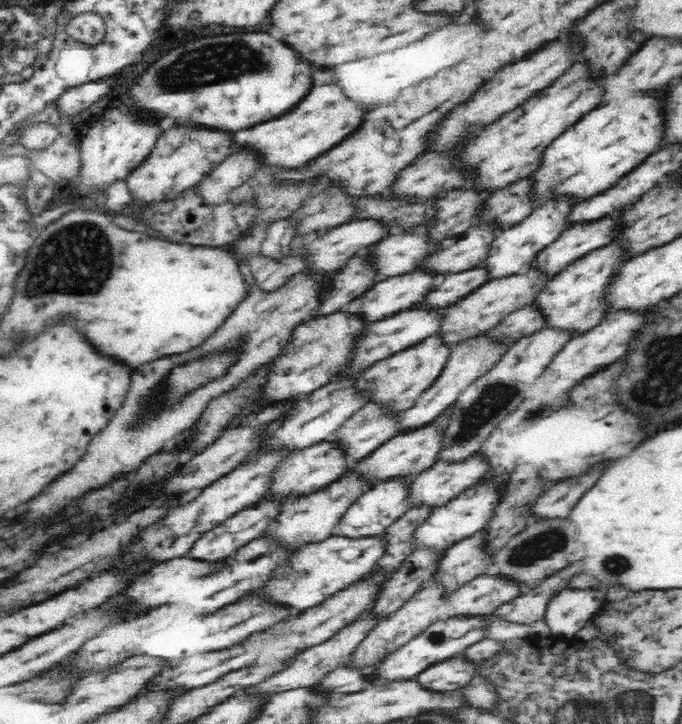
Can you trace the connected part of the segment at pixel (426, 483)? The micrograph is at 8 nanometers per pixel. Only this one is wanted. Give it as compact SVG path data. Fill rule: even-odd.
M421 472L411 478L397 477L384 483L373 484L372 488L364 491L346 508L333 534L351 539L382 536L386 532L385 528L400 518L406 509L420 506L436 507L438 488L431 482L438 480L437 476L438 473L435 472Z

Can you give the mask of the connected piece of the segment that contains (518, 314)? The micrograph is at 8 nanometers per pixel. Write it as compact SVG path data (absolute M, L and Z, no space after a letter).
M531 303L512 311L502 320L488 330L482 331L480 335L486 337L488 341L494 341L497 344L512 344L520 338L530 336L538 330L550 328L552 331L566 332L567 329L558 328L557 324L548 324L543 322L543 316L537 311L537 308Z

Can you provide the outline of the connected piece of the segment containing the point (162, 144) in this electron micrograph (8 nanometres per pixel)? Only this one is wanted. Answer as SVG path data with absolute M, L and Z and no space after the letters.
M200 128L166 129L146 160L130 172L124 183L137 204L148 206L174 201L185 191L197 188L200 180L232 152L228 132Z

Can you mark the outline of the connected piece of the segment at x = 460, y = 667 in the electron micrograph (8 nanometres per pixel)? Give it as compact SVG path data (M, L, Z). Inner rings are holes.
M456 656L431 664L415 678L424 690L450 693L469 683L478 674L479 668L476 664Z

